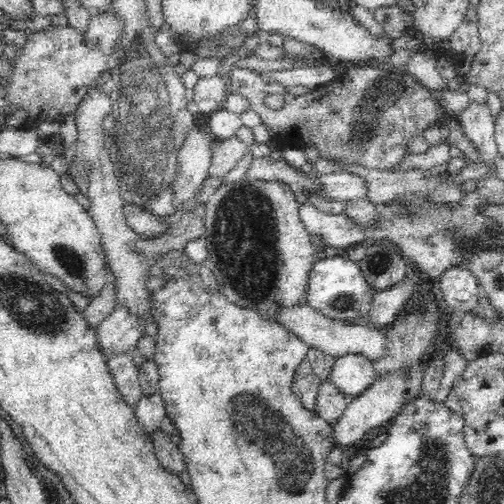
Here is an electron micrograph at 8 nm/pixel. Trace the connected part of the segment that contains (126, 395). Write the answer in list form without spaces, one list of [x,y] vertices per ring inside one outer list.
[[[116,353],[110,355],[107,358],[107,365],[120,395],[130,406],[135,408],[144,393],[139,380],[139,367],[134,361],[133,354]]]

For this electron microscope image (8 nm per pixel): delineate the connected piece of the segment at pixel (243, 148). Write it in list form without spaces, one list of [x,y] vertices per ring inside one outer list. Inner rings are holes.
[[[236,135],[223,141],[216,141],[212,146],[212,158],[208,174],[222,178],[249,154],[249,147]]]

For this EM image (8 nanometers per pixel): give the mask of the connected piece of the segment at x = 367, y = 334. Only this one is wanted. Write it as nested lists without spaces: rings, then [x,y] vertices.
[[[276,304],[272,308],[271,320],[298,336],[310,350],[320,350],[334,358],[345,354],[363,354],[374,362],[387,352],[387,338],[384,336],[384,330],[370,329],[360,324],[348,324],[346,321],[327,318],[307,305],[281,307],[281,304]]]

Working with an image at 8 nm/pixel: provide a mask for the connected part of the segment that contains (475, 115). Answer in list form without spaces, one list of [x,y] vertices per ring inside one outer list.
[[[470,100],[458,116],[458,123],[479,152],[480,163],[493,163],[498,149],[495,143],[495,122],[487,103]]]

